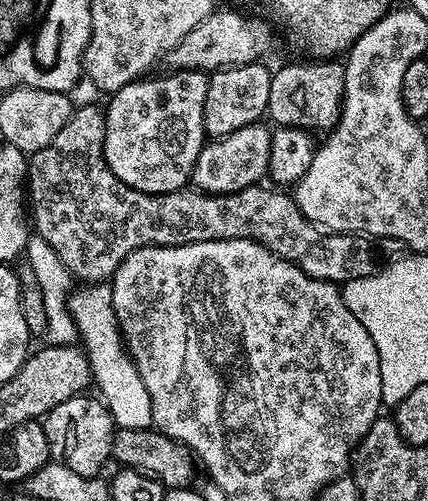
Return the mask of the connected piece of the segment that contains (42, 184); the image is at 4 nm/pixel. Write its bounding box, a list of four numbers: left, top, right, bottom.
[28,103,403,285]

